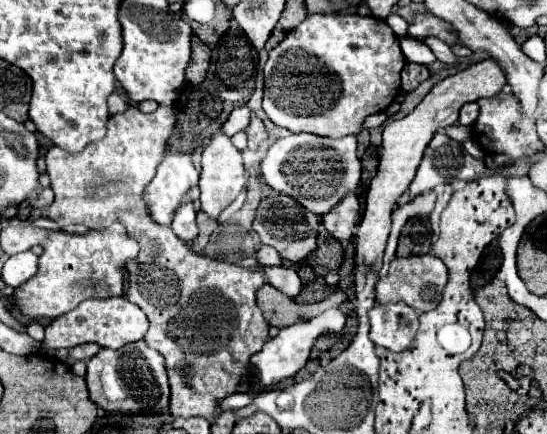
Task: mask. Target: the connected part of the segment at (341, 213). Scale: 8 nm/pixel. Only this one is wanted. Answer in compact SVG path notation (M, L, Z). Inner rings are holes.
M348 193L342 203L338 203L330 213L326 213L322 217L324 227L332 233L334 239L338 239L340 243L350 241L354 235L354 227L360 219L360 203L358 197L354 193Z

